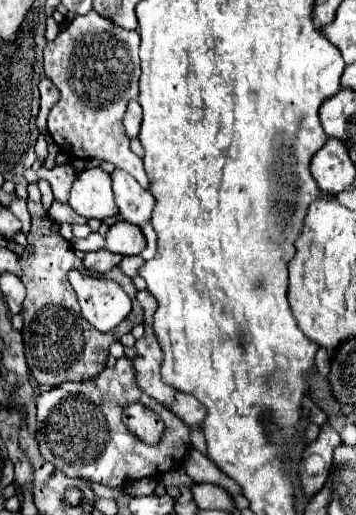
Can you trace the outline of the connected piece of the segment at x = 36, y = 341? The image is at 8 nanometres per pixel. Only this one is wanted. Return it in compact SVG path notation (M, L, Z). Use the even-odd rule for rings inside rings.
M32 217L32 229L28 233L28 247L26 247L24 255L20 257L20 265L24 271L22 283L26 285L26 301L24 301L24 309L22 309L22 315L24 315L22 335L24 335L26 359L28 359L30 371L34 375L34 379L38 381L38 385L56 387L66 381L82 381L82 379L90 379L96 373L100 373L106 367L108 347L120 339L120 333L118 333L118 329L114 329L110 333L96 331L92 325L86 323L86 319L82 319L76 293L74 293L72 285L68 283L68 271L77 269L90 276L108 279L106 273L99 274L86 270L82 260L74 255L72 245L60 235L58 223L50 221L48 217Z

